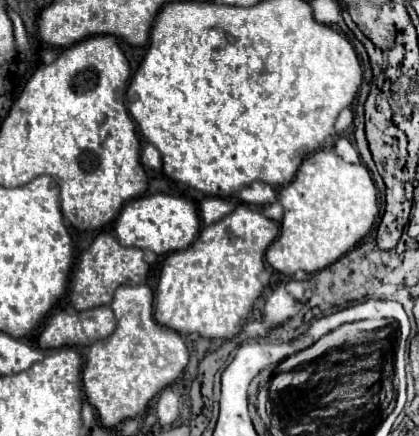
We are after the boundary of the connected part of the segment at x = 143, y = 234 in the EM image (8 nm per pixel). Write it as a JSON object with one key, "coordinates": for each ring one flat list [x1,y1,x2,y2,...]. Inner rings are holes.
{"coordinates":[[148,194,134,198,124,204,120,216,116,218,116,236,122,246,134,246,156,254,184,250,186,246,190,246,190,242,194,242,198,232,200,232,200,218,196,204,192,200,168,194]]}

